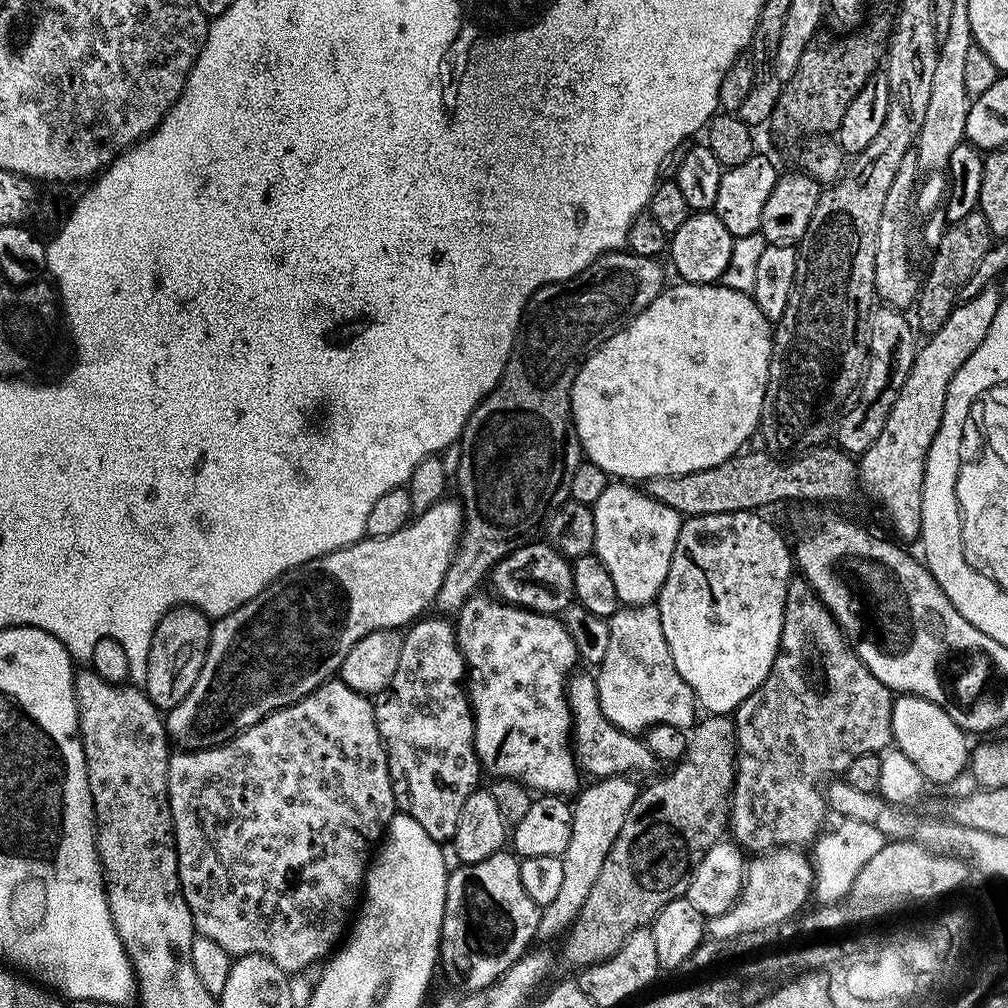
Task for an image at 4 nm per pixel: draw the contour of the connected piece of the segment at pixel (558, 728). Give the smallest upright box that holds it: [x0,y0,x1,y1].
[454,595,582,794]

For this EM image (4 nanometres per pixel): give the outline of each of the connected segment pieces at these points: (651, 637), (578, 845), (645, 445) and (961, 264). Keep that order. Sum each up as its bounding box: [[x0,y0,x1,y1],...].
[[595,603,698,735],[538,775,638,941],[572,282,773,482],[914,211,994,334]]

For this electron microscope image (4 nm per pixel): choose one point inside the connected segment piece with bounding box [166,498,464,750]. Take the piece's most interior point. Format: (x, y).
(270, 652)

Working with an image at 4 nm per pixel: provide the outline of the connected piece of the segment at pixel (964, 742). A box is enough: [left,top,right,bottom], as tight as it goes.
[891,695,970,784]

